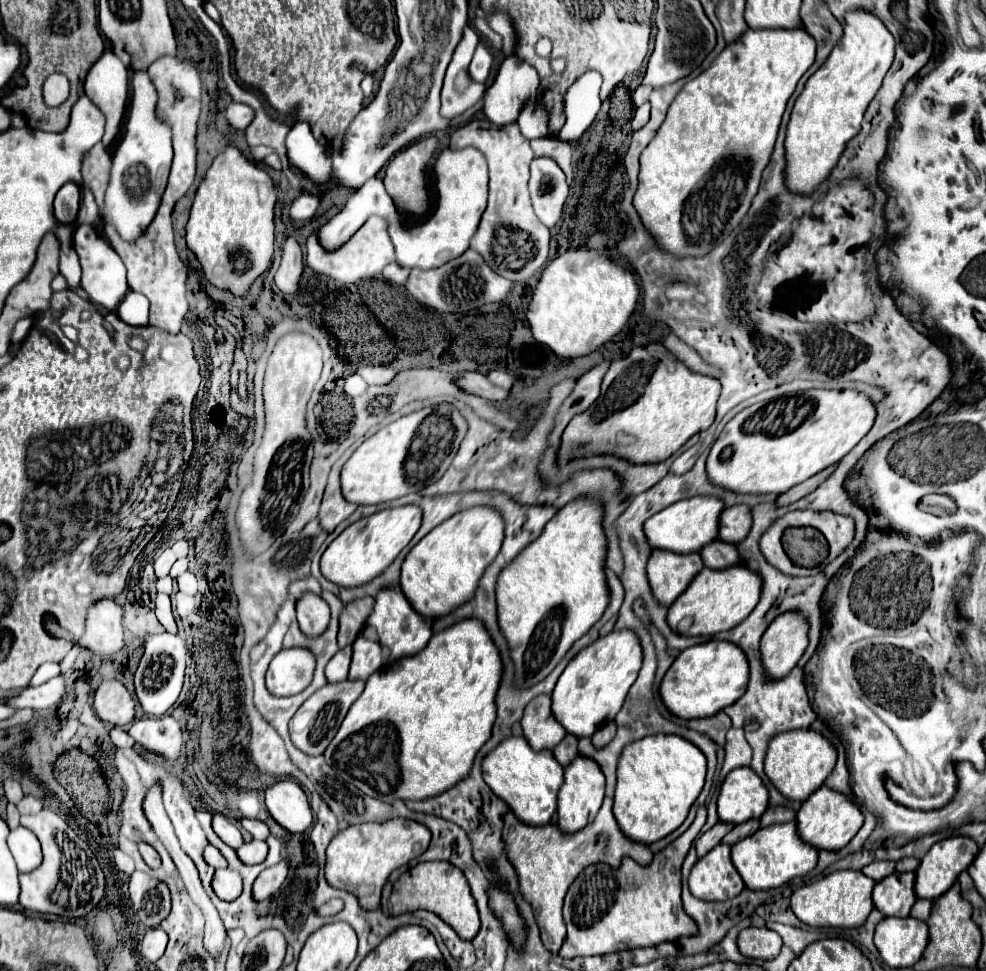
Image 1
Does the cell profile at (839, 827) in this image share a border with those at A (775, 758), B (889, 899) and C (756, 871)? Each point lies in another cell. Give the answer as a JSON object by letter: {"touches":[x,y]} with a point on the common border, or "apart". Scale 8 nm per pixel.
{"A":{"touches":[812,793]},"B":"apart","C":{"touches":[803,839]}}

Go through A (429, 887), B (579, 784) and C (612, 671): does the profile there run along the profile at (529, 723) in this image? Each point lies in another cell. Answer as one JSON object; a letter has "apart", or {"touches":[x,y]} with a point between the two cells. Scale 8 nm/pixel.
{"A":"apart","B":"apart","C":{"touches":[556,717]}}

